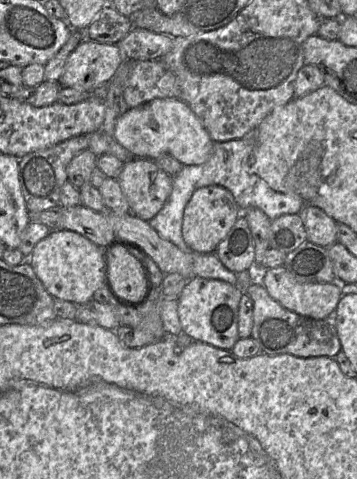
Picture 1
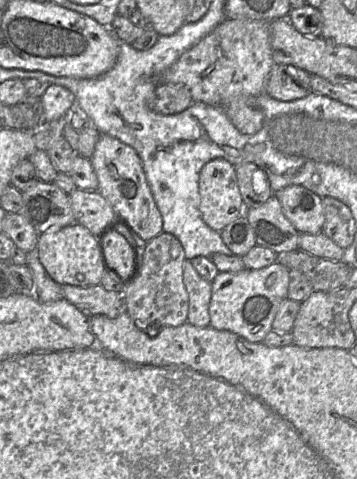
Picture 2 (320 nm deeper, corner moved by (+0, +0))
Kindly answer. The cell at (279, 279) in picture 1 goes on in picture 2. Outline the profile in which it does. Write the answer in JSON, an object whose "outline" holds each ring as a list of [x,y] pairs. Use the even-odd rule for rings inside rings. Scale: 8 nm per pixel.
{"outline":[[[278,262],[261,269],[237,273],[219,272],[211,281],[210,326],[233,332],[252,343],[262,342],[269,331],[280,303],[287,298],[289,269]]]}

